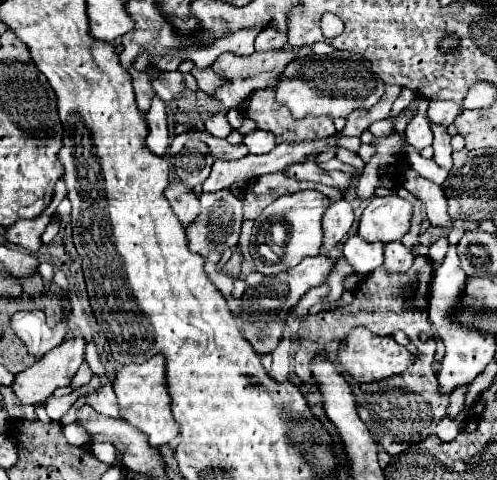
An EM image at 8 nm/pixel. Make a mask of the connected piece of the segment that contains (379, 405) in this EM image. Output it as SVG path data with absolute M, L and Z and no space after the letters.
M432 357L430 361L414 361L406 373L384 381L356 383L350 377L346 377L346 381L356 395L360 419L366 423L368 431L378 439L378 443L388 455L406 451L414 443L432 435L434 427L446 415L450 405L450 393L440 391L438 379L432 371Z

